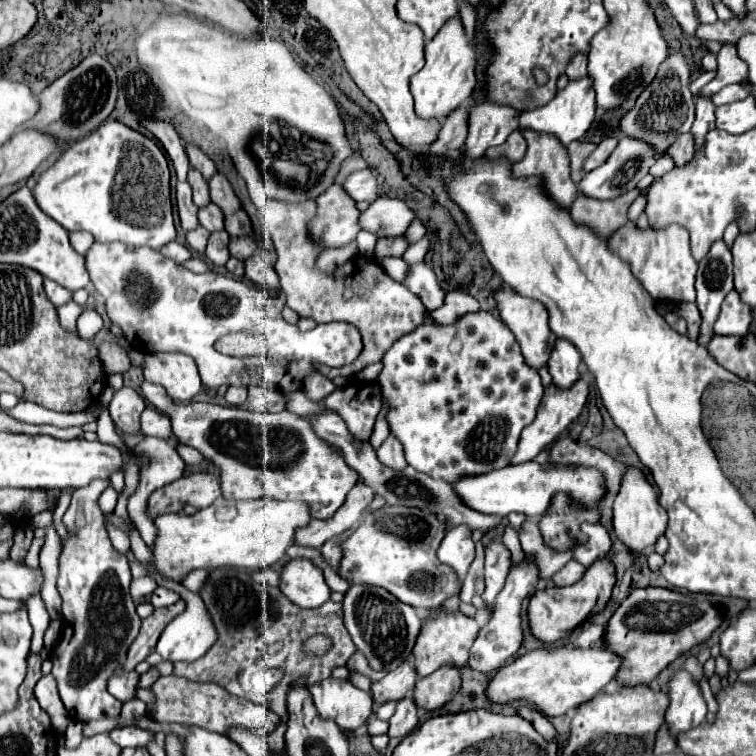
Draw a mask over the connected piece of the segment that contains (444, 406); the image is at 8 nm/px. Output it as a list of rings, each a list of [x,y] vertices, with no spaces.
[[[489,311],[467,313],[451,325],[433,325],[427,321],[413,333],[397,339],[383,357],[383,371],[377,381],[387,405],[389,429],[401,441],[407,463],[447,483],[457,481],[457,477],[489,473],[489,469],[509,465],[519,435],[533,423],[545,391],[539,373],[525,365],[511,329]]]

